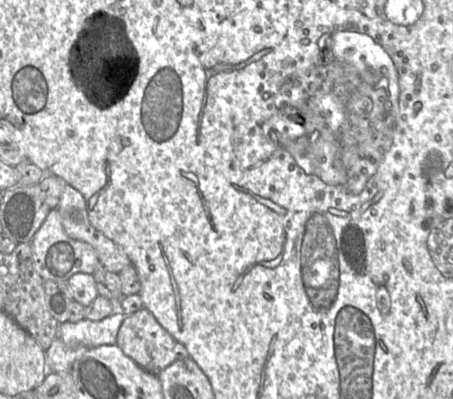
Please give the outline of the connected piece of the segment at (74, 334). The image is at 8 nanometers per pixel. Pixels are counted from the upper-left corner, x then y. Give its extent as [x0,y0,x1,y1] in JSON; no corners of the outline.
[58,311,125,348]

